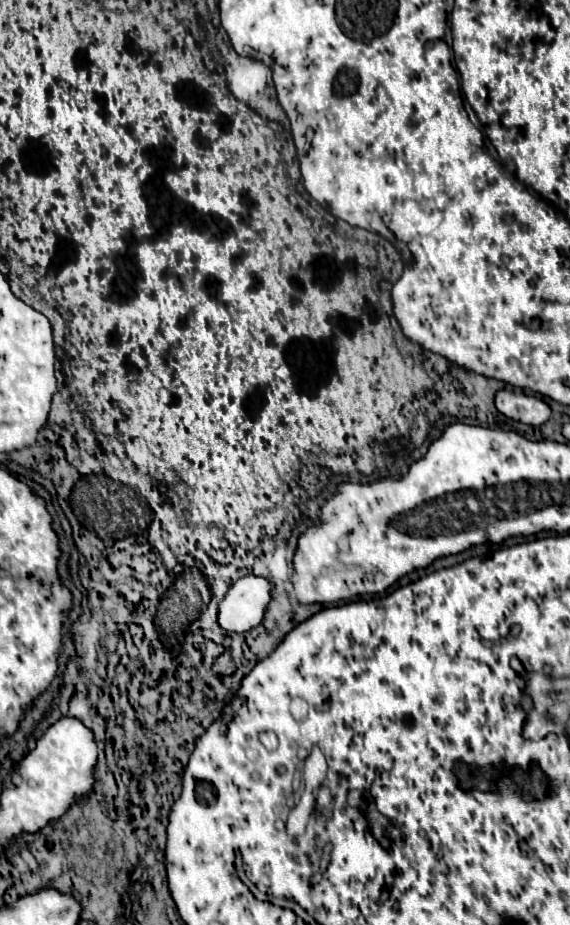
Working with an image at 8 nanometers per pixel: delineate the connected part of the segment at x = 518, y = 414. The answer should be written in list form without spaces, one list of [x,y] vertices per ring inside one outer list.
[[[505,389],[495,395],[495,407],[505,417],[527,425],[543,425],[551,417],[549,405],[543,403],[541,399]]]

